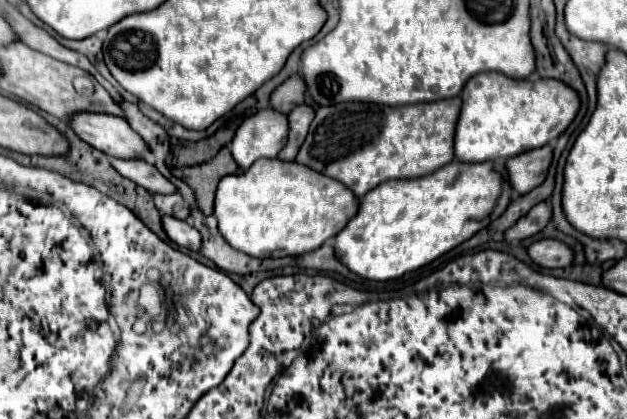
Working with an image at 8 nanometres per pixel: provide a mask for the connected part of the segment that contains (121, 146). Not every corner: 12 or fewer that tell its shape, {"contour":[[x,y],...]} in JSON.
{"contour":[[76,114],[72,130],[106,156],[142,158],[146,142],[124,118]]}

